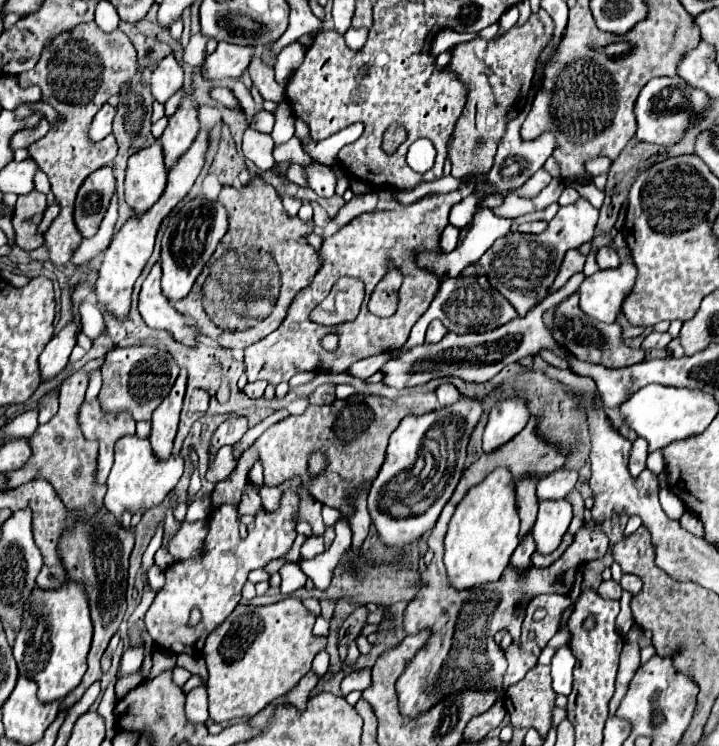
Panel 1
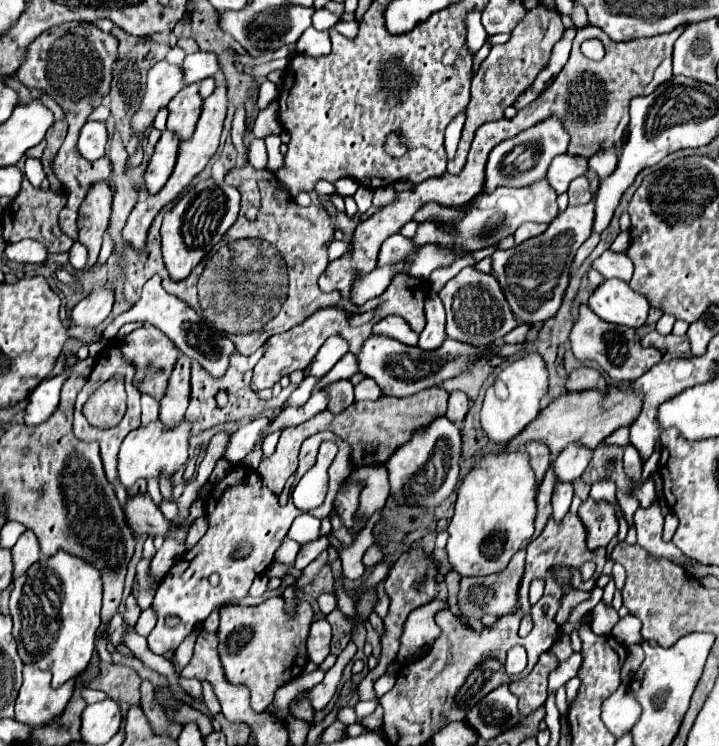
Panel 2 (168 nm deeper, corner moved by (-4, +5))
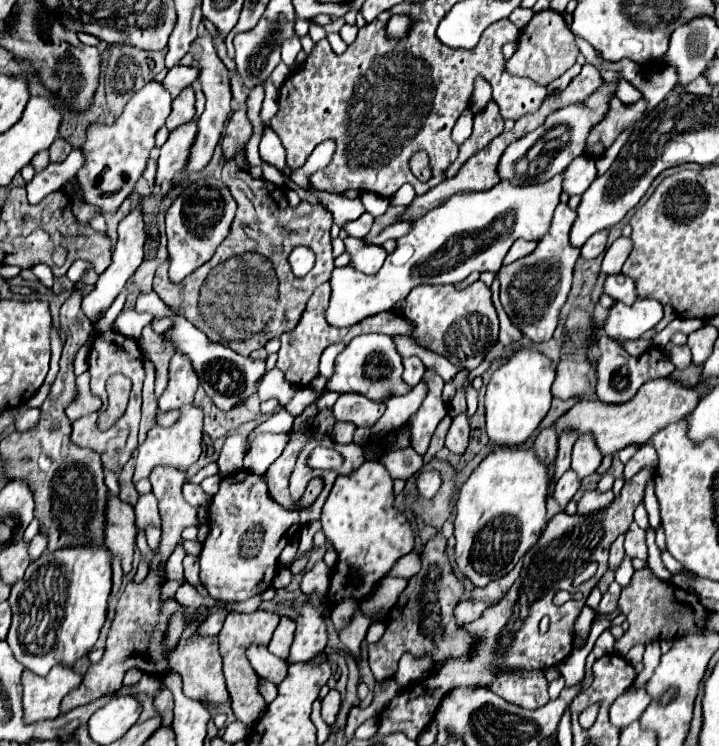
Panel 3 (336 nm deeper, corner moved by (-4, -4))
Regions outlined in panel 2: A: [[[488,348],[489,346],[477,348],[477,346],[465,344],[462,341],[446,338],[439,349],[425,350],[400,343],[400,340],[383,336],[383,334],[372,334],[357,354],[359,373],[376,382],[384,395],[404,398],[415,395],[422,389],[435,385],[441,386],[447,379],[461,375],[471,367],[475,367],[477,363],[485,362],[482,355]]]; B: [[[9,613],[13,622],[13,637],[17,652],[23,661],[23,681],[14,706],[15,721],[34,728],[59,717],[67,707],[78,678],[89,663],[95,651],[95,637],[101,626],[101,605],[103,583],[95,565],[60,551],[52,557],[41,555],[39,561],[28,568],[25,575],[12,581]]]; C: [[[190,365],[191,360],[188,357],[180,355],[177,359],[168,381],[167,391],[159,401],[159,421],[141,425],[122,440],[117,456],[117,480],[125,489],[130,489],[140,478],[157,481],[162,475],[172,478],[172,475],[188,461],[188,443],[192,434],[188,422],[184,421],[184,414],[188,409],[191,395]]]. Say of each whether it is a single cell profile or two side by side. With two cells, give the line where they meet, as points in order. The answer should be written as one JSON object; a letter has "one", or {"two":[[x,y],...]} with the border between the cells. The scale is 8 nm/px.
{"A":"one","B":{"two":[[23,666],[30,664],[47,670],[53,688],[74,679]]},"C":{"two":[[159,420],[165,429],[171,428],[183,420]]}}

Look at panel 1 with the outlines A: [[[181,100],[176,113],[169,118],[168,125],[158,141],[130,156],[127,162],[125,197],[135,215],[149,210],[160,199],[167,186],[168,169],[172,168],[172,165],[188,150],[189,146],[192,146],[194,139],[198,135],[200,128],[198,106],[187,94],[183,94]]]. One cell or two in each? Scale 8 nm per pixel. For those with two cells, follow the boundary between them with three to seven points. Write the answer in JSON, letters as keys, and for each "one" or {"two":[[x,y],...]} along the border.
{"A":{"two":[[159,140],[164,166],[167,169]]}}

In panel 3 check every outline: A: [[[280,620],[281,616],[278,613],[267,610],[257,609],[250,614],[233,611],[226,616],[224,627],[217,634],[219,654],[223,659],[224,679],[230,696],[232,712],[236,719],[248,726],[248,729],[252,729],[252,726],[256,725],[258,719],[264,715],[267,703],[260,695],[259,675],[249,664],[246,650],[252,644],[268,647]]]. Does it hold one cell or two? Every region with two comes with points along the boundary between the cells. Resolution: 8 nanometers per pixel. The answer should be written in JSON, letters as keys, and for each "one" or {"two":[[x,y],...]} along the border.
{"A":"one"}

